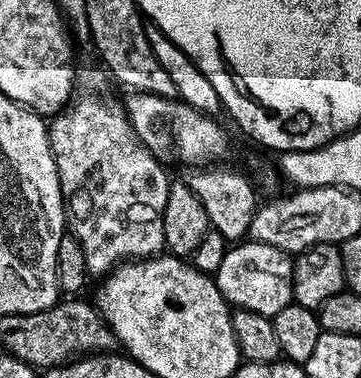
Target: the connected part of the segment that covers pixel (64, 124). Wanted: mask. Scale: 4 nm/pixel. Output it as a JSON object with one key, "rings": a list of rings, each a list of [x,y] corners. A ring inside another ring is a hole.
{"rings":[[[99,74],[86,75],[85,86],[76,90],[69,104],[48,122],[47,128],[61,197],[68,213],[67,229],[83,247],[90,278],[104,278],[127,261],[158,256],[165,249],[163,211],[167,207],[171,177],[165,174],[166,166],[135,135],[124,104],[101,90]]]}

